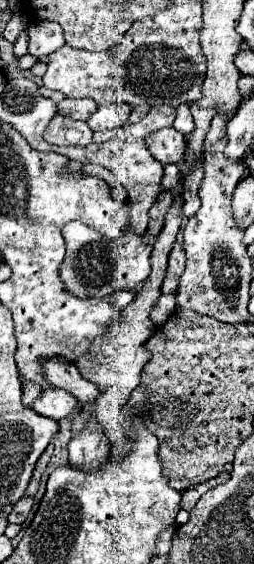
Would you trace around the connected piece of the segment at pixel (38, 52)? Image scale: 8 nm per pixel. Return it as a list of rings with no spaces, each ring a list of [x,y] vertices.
[[[40,20],[32,22],[28,28],[28,54],[34,58],[46,58],[54,50],[64,46],[64,34],[62,26],[58,22],[50,20]]]

